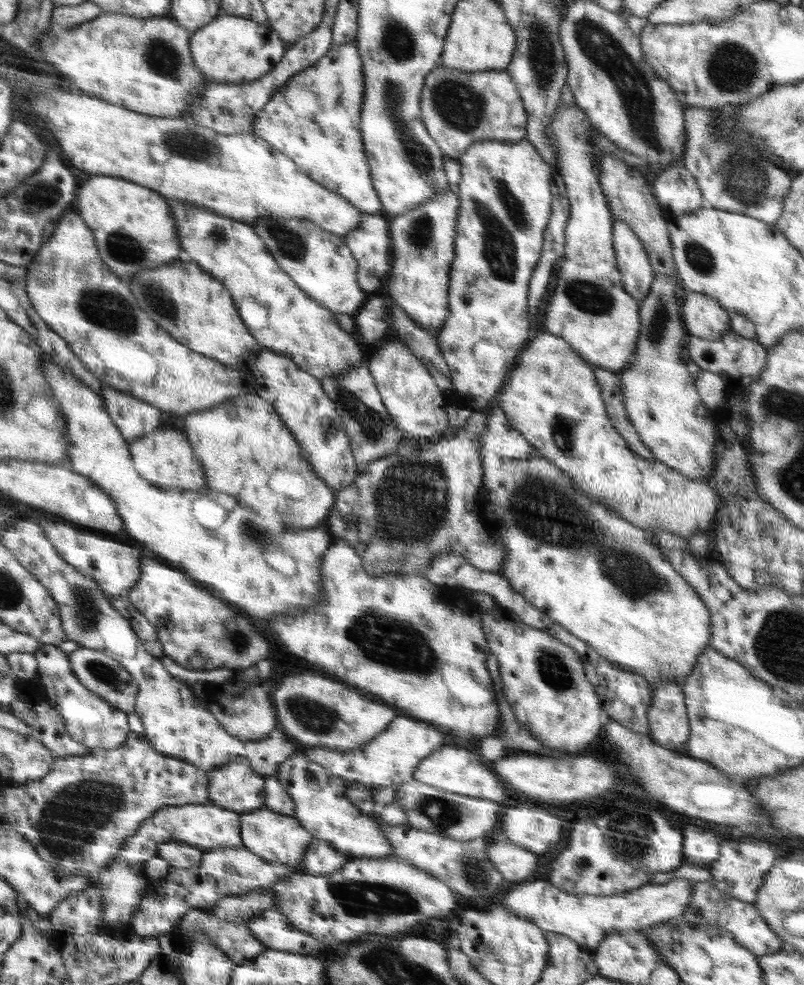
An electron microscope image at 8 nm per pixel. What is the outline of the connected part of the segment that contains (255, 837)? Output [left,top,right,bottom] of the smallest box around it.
[241,807,314,874]

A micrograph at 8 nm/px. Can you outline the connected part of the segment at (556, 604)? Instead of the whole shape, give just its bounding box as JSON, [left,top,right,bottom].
[477,406,712,686]

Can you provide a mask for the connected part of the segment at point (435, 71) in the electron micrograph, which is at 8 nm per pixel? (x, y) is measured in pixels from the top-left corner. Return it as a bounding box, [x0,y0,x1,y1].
[420,64,528,158]

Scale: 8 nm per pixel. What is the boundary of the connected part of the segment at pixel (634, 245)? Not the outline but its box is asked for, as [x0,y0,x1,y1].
[613,219,654,302]

